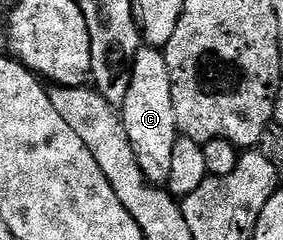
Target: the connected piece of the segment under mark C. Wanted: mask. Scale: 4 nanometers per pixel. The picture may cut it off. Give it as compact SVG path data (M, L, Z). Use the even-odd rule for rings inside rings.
M142 46L138 50L132 63L130 91L122 105L122 119L130 146L134 146L134 158L138 160L144 177L151 184L167 185L178 133L174 118L174 98L170 94L170 70L161 49Z

